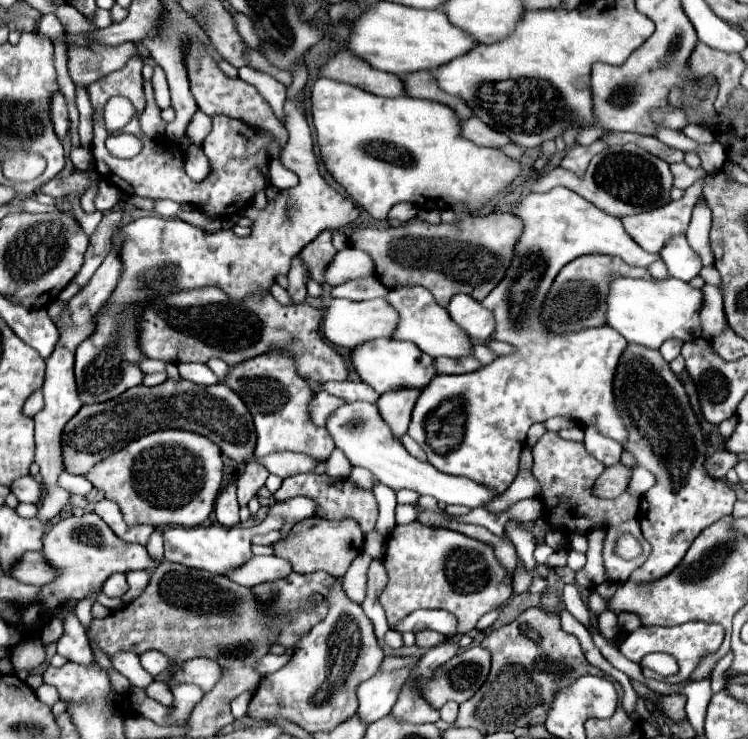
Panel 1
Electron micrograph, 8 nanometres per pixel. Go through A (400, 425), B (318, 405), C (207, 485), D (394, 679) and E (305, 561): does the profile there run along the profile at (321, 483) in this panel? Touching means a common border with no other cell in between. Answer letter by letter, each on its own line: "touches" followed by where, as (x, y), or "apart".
A: apart
B: apart
C: apart
D: apart
E: touches (343, 520)

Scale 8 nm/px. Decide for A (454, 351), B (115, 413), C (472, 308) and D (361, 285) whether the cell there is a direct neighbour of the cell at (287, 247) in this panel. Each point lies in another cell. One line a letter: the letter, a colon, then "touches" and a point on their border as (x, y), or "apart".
A: apart
B: touches (113, 397)
C: apart
D: apart

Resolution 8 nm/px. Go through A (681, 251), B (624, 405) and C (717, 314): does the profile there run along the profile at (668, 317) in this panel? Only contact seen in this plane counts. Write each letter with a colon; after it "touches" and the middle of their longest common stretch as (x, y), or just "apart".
A: touches (678, 279)
B: touches (643, 345)
C: touches (698, 313)

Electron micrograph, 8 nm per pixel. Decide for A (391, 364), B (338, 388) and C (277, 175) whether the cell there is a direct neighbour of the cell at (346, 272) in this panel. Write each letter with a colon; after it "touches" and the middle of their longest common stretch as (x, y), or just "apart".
A: apart
B: apart
C: apart

